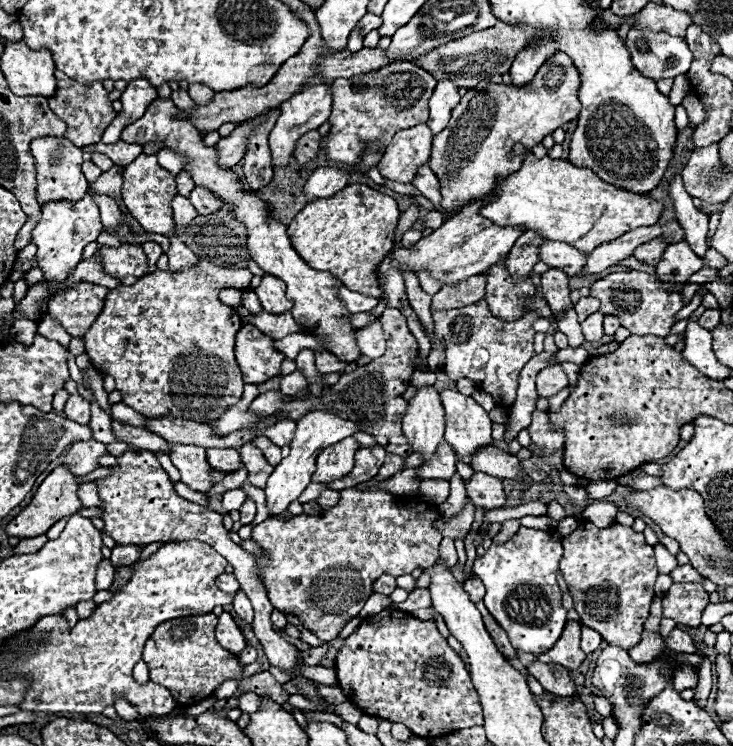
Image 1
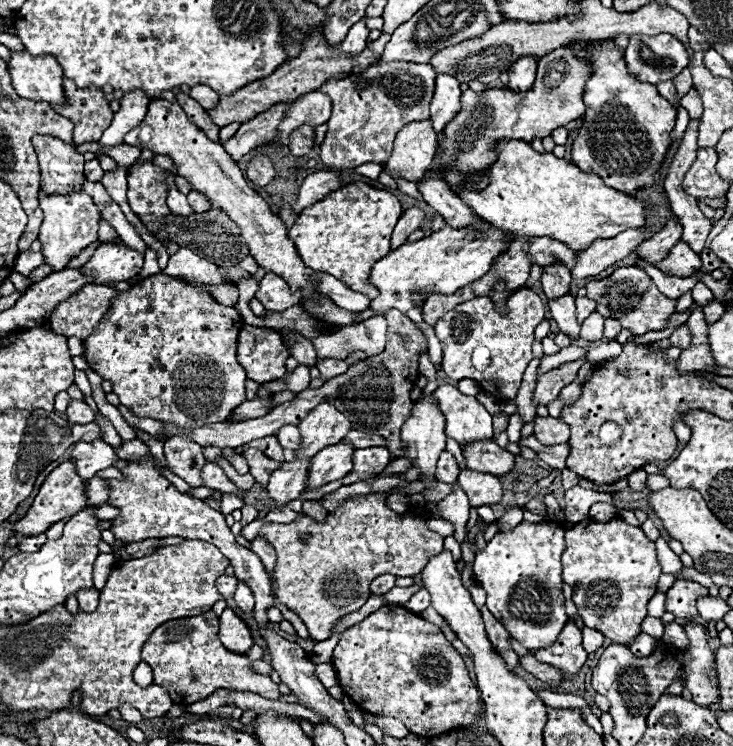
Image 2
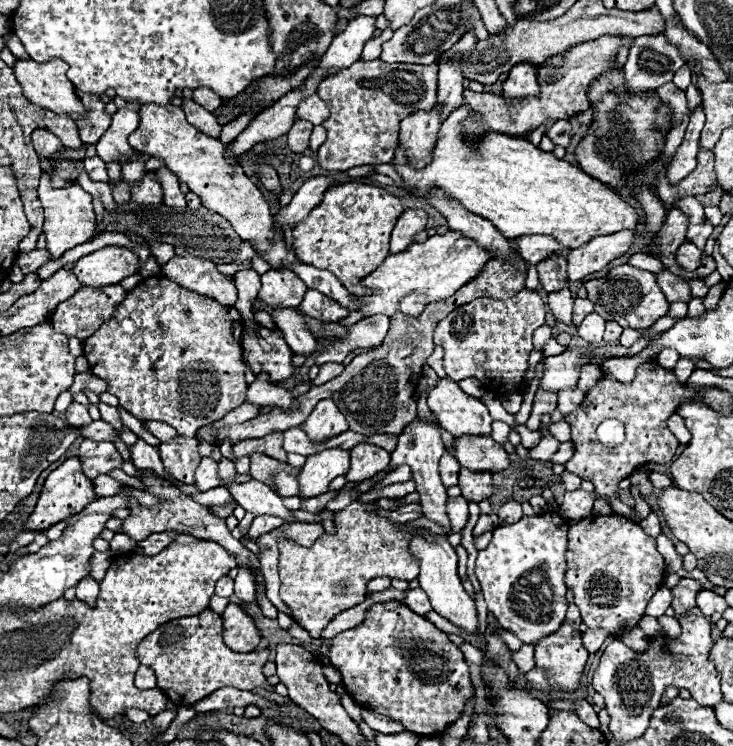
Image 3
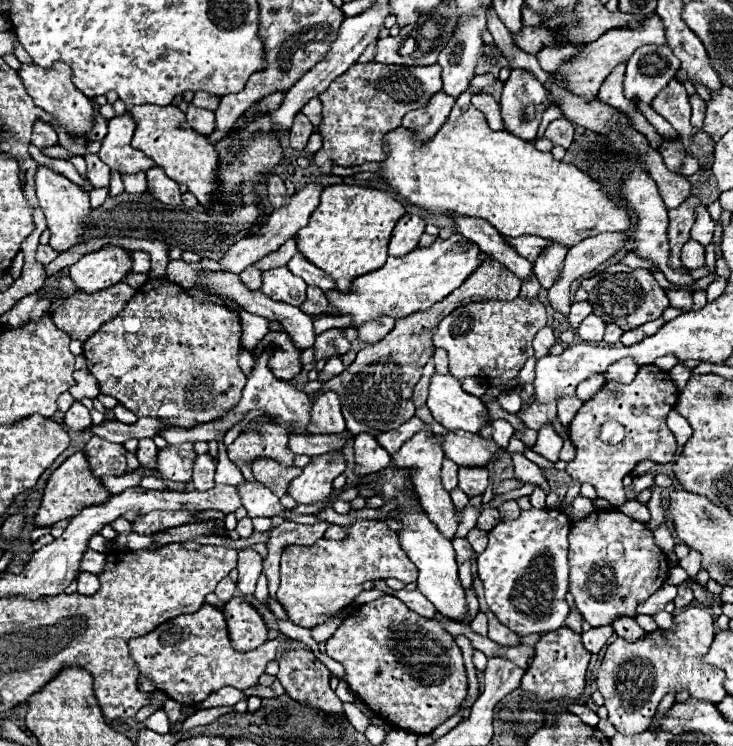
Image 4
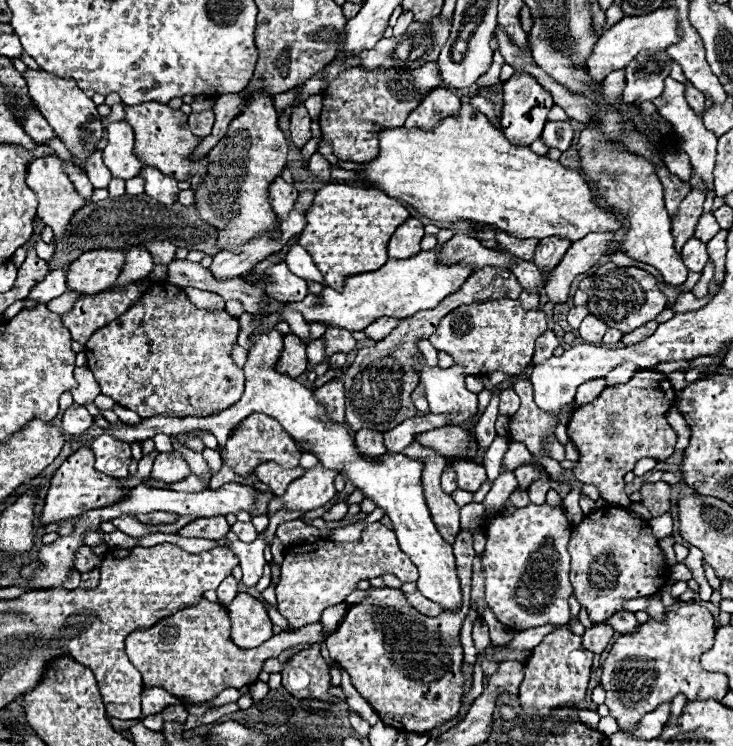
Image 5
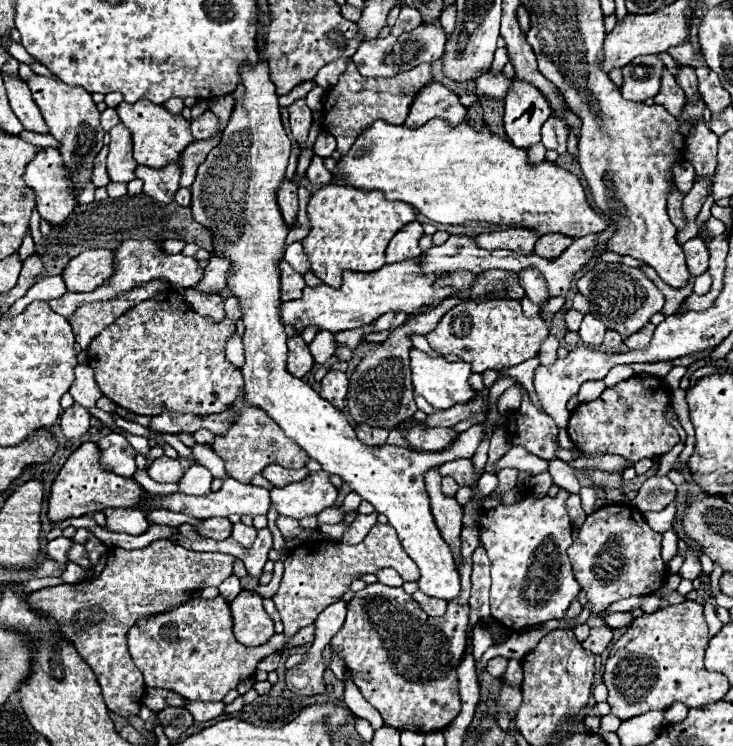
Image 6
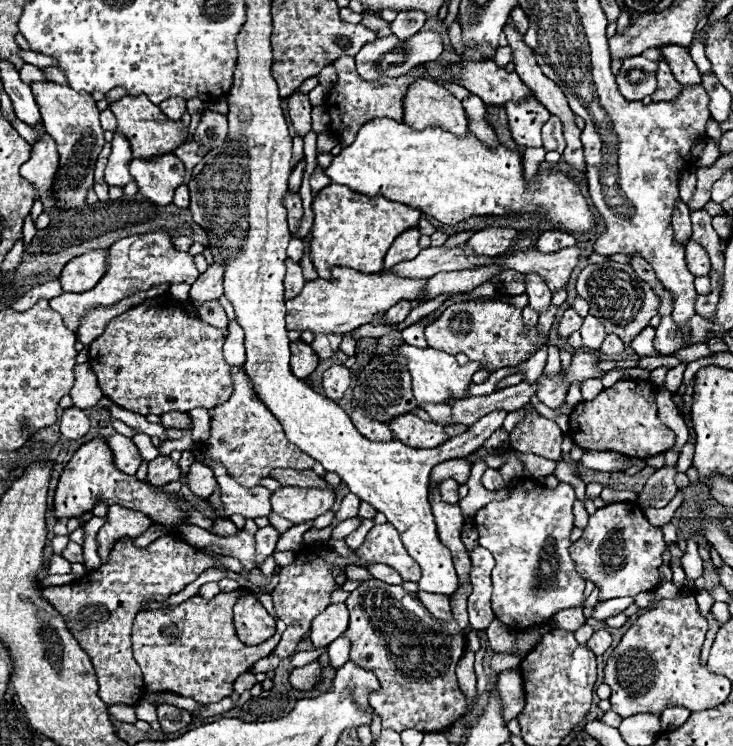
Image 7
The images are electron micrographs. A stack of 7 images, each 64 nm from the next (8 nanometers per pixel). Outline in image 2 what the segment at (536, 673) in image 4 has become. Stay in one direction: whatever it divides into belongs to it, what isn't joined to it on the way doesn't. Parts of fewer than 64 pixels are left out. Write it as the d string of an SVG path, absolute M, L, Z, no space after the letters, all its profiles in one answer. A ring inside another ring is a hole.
M572 620L566 622L562 632L558 634L558 638L550 646L536 650L534 656L542 664L550 664L550 666L558 668L562 672L564 680L574 678L588 658L586 650L582 648L580 628Z

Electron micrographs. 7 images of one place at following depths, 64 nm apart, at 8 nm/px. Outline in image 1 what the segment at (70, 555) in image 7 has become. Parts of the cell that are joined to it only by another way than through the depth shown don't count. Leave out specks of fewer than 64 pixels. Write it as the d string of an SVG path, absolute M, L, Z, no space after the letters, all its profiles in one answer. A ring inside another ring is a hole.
M100 560L98 568L96 568L96 588L98 590L106 590L110 588L112 584L112 578L114 578L114 566L110 560Z

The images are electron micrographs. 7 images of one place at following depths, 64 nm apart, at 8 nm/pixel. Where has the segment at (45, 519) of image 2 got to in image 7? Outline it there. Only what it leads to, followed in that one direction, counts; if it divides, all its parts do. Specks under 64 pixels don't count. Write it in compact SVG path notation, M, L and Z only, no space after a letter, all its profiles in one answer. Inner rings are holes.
M96 438L96 440L82 444L74 452L70 462L66 464L66 468L58 480L58 486L56 486L56 494L54 494L54 516L56 518L82 516L84 512L90 512L100 500L104 500L108 506L120 504L124 508L140 510L154 524L178 528L186 522L186 510L178 504L180 492L166 494L166 492L152 488L150 484L142 484L136 478L130 478L126 474L118 474L118 470L114 468L112 450L104 438Z

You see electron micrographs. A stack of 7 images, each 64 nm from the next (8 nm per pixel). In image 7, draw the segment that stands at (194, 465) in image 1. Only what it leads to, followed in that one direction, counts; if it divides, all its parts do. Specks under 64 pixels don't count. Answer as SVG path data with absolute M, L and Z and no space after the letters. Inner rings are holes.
M162 294L110 320L104 334L88 346L88 364L98 376L98 384L104 396L136 414L166 414L172 410L190 412L192 408L200 406L212 410L214 406L224 404L232 396L230 366L222 358L224 338L226 332L202 320L188 318L186 308L180 300L172 298L172 294ZM158 456L148 462L148 482L154 486L164 486L180 478L180 466L170 456Z

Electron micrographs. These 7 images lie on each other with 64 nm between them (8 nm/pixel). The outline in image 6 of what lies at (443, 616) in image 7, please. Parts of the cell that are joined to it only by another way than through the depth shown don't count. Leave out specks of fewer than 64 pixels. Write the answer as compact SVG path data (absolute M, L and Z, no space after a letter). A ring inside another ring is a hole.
M418 590L418 592L414 592L414 594L412 594L412 598L414 598L414 600L420 604L420 608L422 608L426 614L430 614L430 616L442 616L442 614L446 614L446 606L448 606L448 602L446 602L446 600L430 598L430 596L422 594L420 590Z

